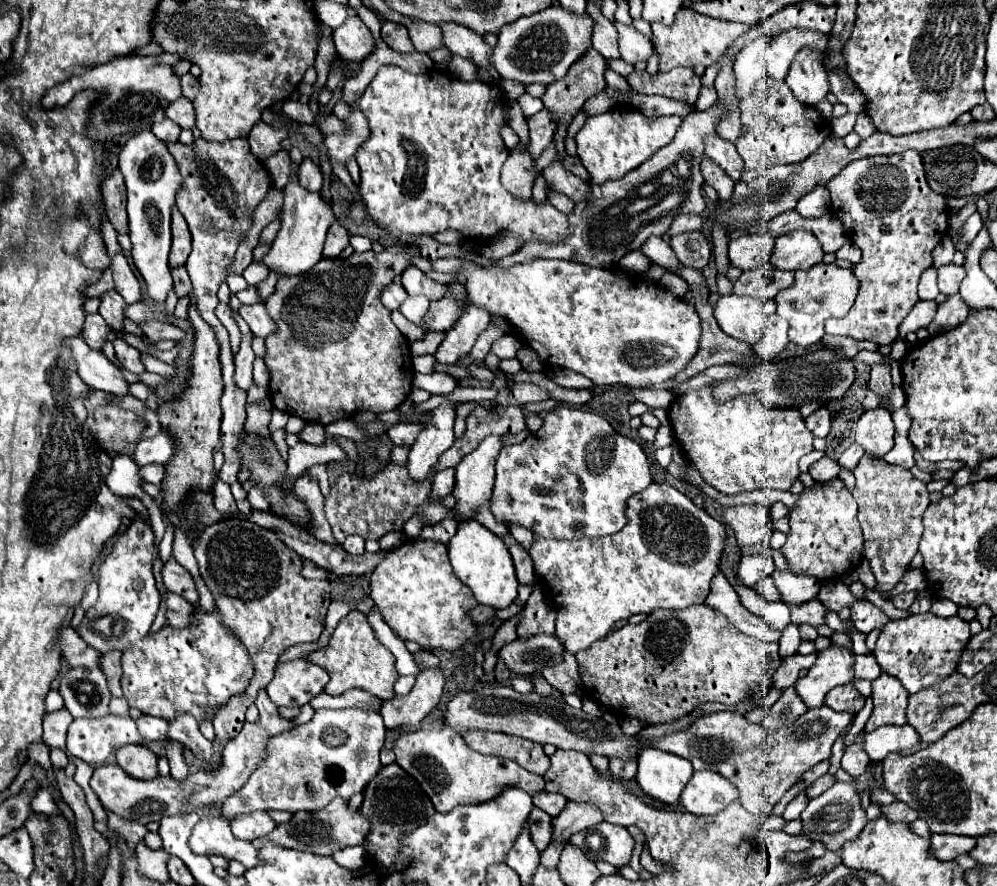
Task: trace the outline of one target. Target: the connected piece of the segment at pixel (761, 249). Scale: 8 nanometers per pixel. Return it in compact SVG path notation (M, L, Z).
M768 231L756 235L740 235L736 239L730 239L728 243L730 263L740 269L756 269L766 265L772 251L774 235Z

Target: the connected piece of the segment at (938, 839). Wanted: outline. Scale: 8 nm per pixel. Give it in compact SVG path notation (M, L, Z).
M932 835L932 845L930 845L930 855L936 857L938 861L954 861L958 855L970 853L970 849L976 847L974 837L964 837L964 835Z

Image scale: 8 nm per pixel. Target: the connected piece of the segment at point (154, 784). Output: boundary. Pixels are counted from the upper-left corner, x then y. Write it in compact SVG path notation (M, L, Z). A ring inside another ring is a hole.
M224 747L222 763L218 769L190 773L186 781L174 781L170 775L156 777L152 781L140 781L130 777L120 765L102 765L94 769L90 787L106 809L118 813L124 819L146 825L150 821L160 821L164 815L182 815L214 803L222 803L226 797L242 789L242 785L258 767L258 761L262 761L262 757L266 757L266 747Z

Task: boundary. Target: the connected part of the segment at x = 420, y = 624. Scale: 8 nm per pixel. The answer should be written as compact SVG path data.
M408 539L386 553L370 579L370 595L390 629L404 641L414 641L422 649L458 651L474 633L476 625L468 611L478 605L470 589L460 583L448 561L448 547L438 541Z

